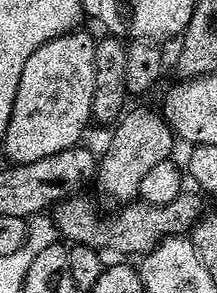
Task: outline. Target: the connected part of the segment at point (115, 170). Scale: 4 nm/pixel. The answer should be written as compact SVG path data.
M140 107L137 111L130 111L115 124L116 132L108 143L108 152L99 156L94 176L94 183L100 186L101 193L106 198L113 199L116 205L133 202L139 196L142 177L145 177L154 165L172 159L172 146L177 146L178 143L172 133L172 127L164 120L159 110L147 111L146 108Z

